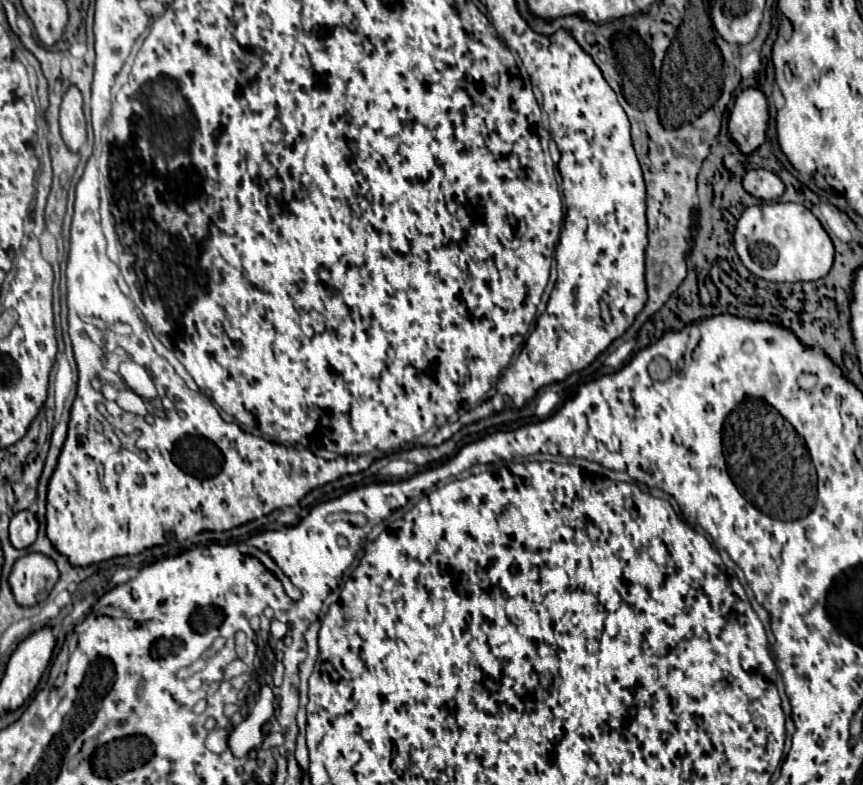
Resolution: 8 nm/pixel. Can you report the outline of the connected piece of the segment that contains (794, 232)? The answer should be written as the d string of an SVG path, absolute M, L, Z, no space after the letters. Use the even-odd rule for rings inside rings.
M793 202L749 206L733 232L733 246L743 266L767 282L813 282L823 278L833 266L833 242L815 214ZM823 246L827 246L827 264L823 264Z

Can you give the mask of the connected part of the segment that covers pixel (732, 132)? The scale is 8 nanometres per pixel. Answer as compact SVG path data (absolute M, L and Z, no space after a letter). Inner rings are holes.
M747 88L735 98L729 114L729 136L743 154L755 152L767 138L769 106L759 88Z

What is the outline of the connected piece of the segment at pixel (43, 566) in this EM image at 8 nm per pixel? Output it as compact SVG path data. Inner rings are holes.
M27 554L13 564L7 582L19 606L37 606L49 596L57 578L57 566L51 558L45 558L43 554Z

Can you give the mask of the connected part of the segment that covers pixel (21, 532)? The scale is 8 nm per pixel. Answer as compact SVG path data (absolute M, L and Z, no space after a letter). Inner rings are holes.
M23 510L23 512L17 512L13 518L11 518L11 524L9 524L9 540L13 544L13 548L17 550L23 550L23 548L29 548L37 538L37 520L31 512Z

